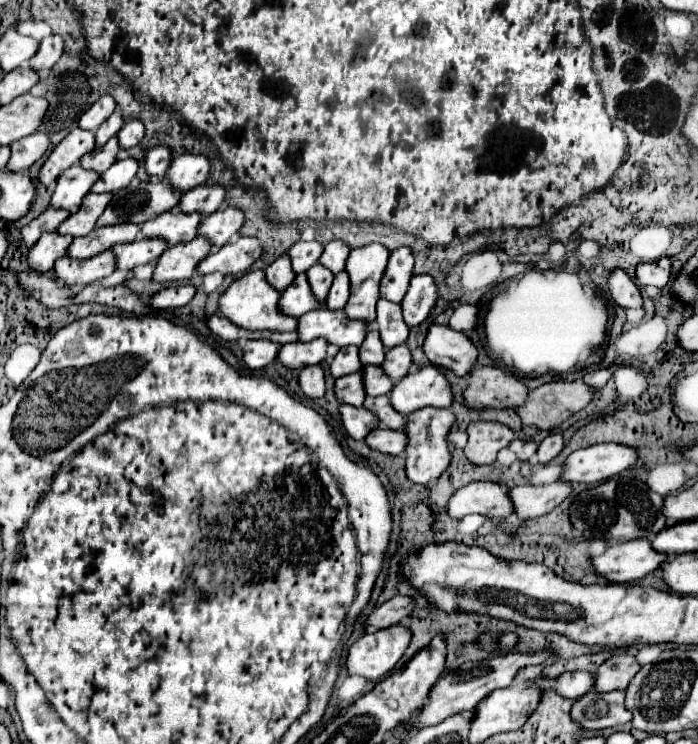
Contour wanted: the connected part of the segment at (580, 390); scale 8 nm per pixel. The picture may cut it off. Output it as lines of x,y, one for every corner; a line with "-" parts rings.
553,381
527,393
523,405
511,407
525,427
551,429
593,399
595,389
583,381

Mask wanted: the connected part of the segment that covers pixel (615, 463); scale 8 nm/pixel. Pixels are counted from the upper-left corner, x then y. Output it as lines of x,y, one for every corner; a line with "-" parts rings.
593,445
593,447
585,447
579,451
573,451
567,459
565,459
565,469
563,475
559,477
559,481
565,483
601,483
625,469
629,469
635,463
635,453
633,449
625,449
623,445

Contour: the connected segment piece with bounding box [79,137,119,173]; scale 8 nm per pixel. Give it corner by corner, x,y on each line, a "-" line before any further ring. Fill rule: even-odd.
113,137
103,147
97,147
97,149
93,149
93,153
87,153
85,157
81,157
79,165
83,169
95,171
95,173
103,173
105,169
109,169
111,163
115,163
117,151
119,151
119,145
117,145
117,139

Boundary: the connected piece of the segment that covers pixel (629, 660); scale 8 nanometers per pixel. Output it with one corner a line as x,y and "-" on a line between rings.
613,655
609,657
595,673
595,691
607,693
615,689
625,689
629,685
631,677
639,671
639,663
631,655

